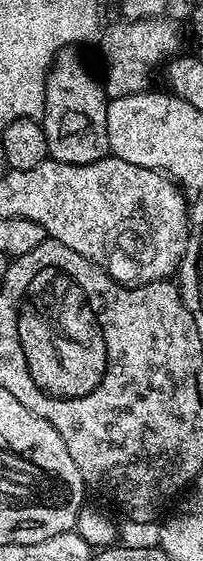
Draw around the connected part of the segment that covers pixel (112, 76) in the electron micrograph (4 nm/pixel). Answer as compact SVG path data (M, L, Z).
M168 17L121 19L101 32L102 57L106 65L105 94L109 98L141 93L149 88L152 69L165 64L179 52L180 31Z

